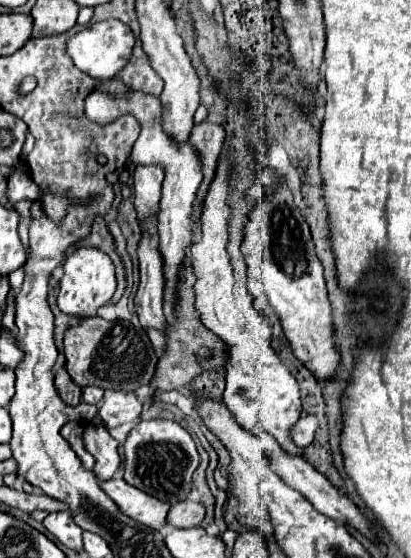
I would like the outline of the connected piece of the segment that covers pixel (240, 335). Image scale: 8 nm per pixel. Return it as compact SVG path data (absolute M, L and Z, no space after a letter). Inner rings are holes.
M230 106L228 117L226 116L226 139L223 144L223 153L219 157L219 165L215 171L215 177L209 185L209 191L203 199L203 209L199 217L199 227L201 227L201 237L191 245L191 271L195 275L193 291L195 291L195 309L199 313L201 323L211 329L225 345L227 345L227 359L225 359L225 393L223 401L227 409L231 409L235 421L249 431L251 435L259 435L261 431L269 433L275 437L275 441L281 445L281 449L287 455L301 455L303 449L297 447L291 441L291 429L301 417L301 399L299 399L299 385L295 377L287 371L287 367L281 363L277 357L275 349L271 347L271 325L265 315L253 309L253 305L247 301L245 305L237 303L233 297L233 267L231 267L231 257L227 253L227 223L231 215L229 199L231 199L231 173L233 173L233 163L235 161L235 147L249 147L246 141L245 123L248 117L246 106L240 108ZM237 111L241 111L237 122Z

